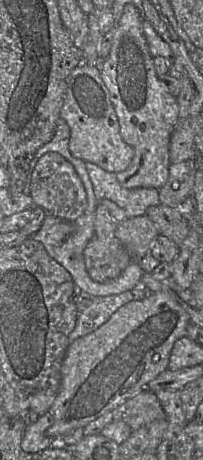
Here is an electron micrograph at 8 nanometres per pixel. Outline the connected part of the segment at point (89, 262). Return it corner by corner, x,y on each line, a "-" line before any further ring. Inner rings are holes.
100,202
95,209
94,235
84,249
84,262
90,278
106,283
117,278
133,261
117,239
116,221

